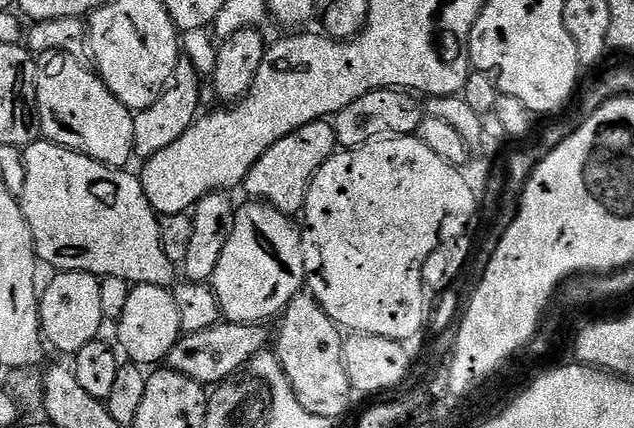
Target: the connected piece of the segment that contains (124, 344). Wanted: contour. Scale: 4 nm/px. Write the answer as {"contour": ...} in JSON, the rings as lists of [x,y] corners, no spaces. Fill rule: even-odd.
{"contour":[[[138,285],[130,288],[130,299],[126,299],[126,308],[122,310],[115,329],[120,336],[119,348],[122,353],[124,348],[123,356],[131,364],[156,367],[167,362],[174,343],[178,343],[182,336],[178,319],[178,303],[174,303],[173,290],[162,285]]]}

